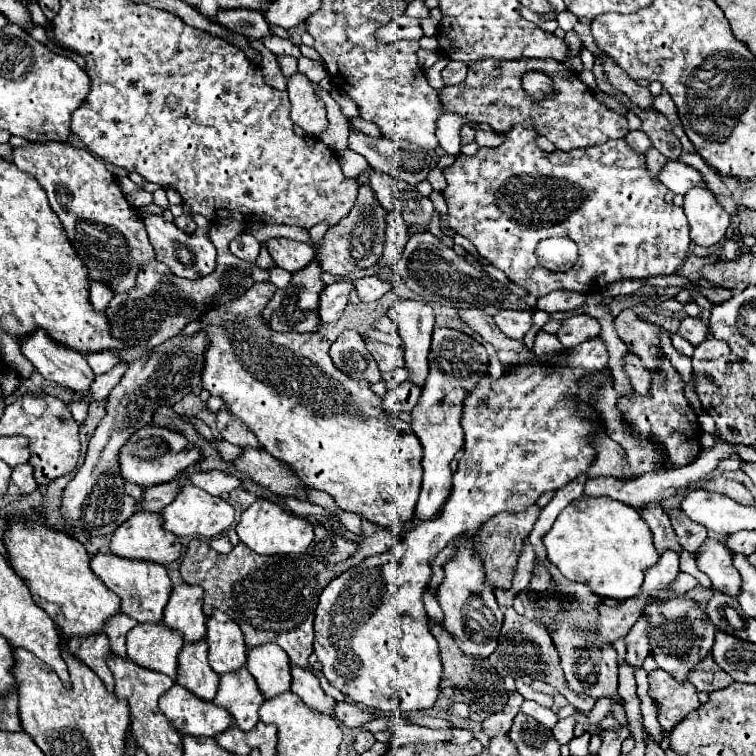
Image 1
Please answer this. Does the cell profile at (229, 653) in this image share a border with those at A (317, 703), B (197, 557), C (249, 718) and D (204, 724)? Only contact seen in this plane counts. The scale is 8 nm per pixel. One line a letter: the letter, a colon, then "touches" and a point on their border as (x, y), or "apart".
A: apart
B: touches (234, 622)
C: touches (233, 670)
D: apart

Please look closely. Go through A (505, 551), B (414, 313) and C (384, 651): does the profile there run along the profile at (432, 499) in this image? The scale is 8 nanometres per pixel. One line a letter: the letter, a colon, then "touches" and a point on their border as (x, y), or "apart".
A: apart
B: touches (427, 365)
C: touches (462, 409)

